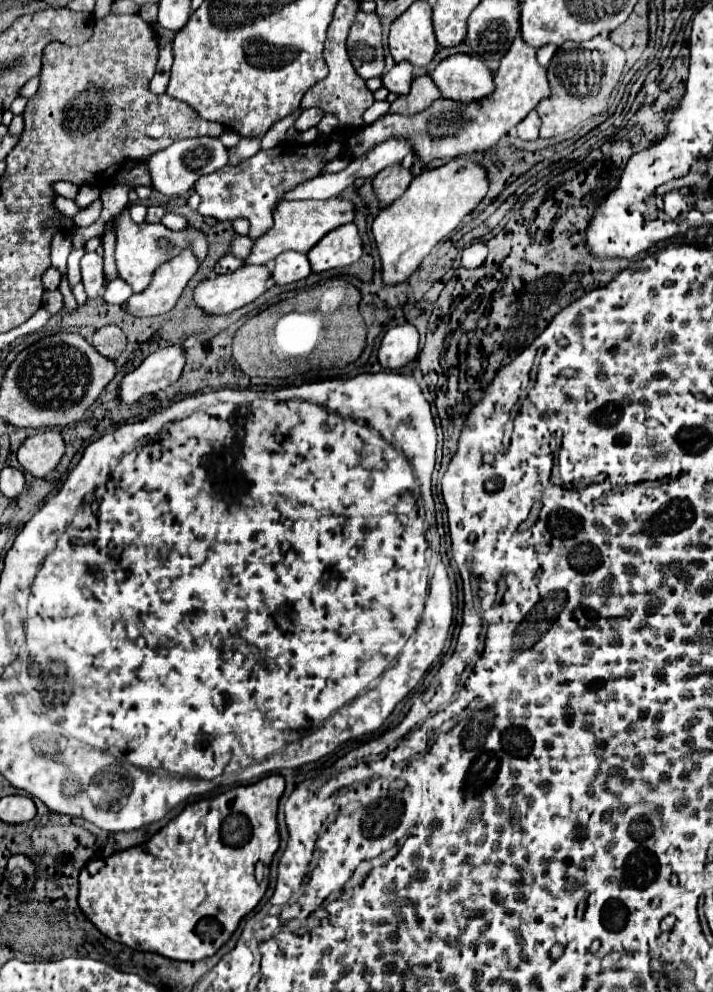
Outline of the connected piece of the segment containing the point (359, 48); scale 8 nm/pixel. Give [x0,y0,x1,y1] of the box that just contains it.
[348,9,384,79]

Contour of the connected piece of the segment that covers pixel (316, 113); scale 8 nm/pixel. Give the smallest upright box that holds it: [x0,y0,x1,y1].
[294,107,324,131]

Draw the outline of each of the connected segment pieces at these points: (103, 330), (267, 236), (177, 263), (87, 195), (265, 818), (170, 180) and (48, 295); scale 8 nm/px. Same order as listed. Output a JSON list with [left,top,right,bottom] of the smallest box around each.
[[90,325,126,359],[244,197,354,265],[128,247,198,317],[76,185,100,209],[80,775,284,961],[144,137,228,197],[42,289,62,313]]

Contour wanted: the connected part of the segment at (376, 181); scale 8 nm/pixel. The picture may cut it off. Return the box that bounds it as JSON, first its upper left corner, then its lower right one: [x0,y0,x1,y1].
[372,165,412,205]

